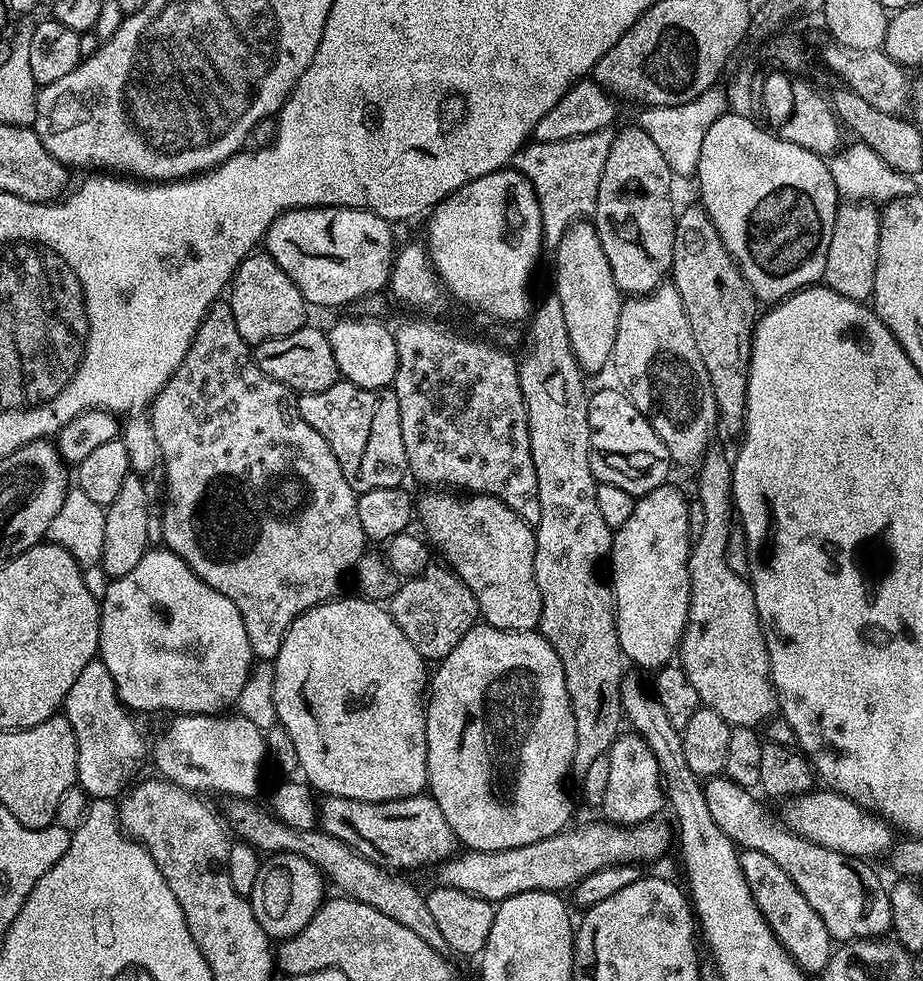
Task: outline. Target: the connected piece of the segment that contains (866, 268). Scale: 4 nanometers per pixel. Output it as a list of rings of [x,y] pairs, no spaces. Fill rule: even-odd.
[[[846,202],[837,207],[823,281],[827,287],[852,301],[865,303],[871,299],[874,272],[877,270],[879,213],[879,209],[870,202]]]

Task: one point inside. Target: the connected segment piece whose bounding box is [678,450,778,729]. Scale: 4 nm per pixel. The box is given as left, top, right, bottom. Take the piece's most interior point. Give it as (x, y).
(723, 651)

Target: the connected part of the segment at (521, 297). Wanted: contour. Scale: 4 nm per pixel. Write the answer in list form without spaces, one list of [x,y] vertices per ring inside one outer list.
[[[511,166],[499,168],[497,172],[474,178],[457,192],[451,192],[446,199],[432,209],[428,220],[428,240],[426,247],[432,260],[432,269],[440,278],[445,289],[452,291],[456,300],[481,308],[488,316],[504,322],[529,319],[534,308],[532,292],[528,283],[532,271],[540,260],[540,252],[545,251],[543,238],[542,210],[536,197],[534,186],[522,173]]]

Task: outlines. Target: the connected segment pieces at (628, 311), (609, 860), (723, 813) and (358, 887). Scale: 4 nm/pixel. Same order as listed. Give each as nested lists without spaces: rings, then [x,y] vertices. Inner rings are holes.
[[[662,283],[647,296],[634,296],[621,303],[610,372],[616,375],[615,383],[627,394],[630,402],[634,402],[650,426],[654,426],[658,438],[662,438],[671,454],[673,463],[694,466],[705,457],[713,447],[712,439],[718,433],[718,406],[714,402],[710,374],[706,374],[702,354],[698,354],[698,342],[694,342],[694,333],[690,330],[682,298],[672,283]]]
[[[653,818],[631,826],[607,822],[584,824],[581,828],[572,826],[550,838],[542,838],[542,842],[530,842],[530,846],[518,846],[514,850],[464,850],[439,865],[439,883],[445,888],[466,890],[466,894],[474,894],[478,898],[493,902],[505,900],[514,894],[526,894],[530,890],[568,890],[582,878],[614,864],[658,859],[667,850],[668,843],[671,840],[673,843],[674,840],[673,829],[668,829],[662,821],[663,819]]]
[[[723,774],[709,779],[703,785],[703,790],[706,806],[710,806],[710,815],[713,816],[714,822],[718,822],[718,830],[722,830],[722,834],[726,834],[726,838],[730,838],[732,843],[741,849],[758,850],[762,854],[766,854],[766,858],[774,858],[774,862],[778,862],[778,866],[782,866],[782,870],[786,870],[786,874],[790,874],[790,882],[794,882],[794,886],[798,886],[798,890],[802,890],[802,898],[806,898],[806,902],[810,902],[810,906],[814,906],[814,910],[818,910],[818,918],[822,918],[822,922],[826,922],[826,930],[832,936],[833,941],[871,940],[883,937],[891,929],[889,889],[886,884],[884,888],[879,874],[868,865],[871,863],[867,859],[847,856],[838,850],[826,850],[826,846],[818,846],[814,842],[794,834],[782,823],[781,817],[777,813],[775,816],[763,804],[765,801],[759,795],[755,796],[757,794],[755,791],[738,786]]]
[[[232,798],[227,801],[228,818],[232,821],[231,831],[237,832],[239,839],[243,843],[252,845],[255,849],[264,854],[274,852],[296,852],[300,856],[305,856],[311,864],[319,868],[321,873],[329,881],[337,884],[339,891],[345,896],[351,896],[358,902],[366,902],[382,914],[402,922],[413,934],[418,934],[422,942],[434,946],[434,950],[442,953],[449,951],[446,938],[442,938],[437,924],[434,923],[434,917],[430,914],[430,906],[425,893],[419,892],[412,884],[407,884],[404,880],[399,880],[395,871],[381,866],[375,860],[368,860],[362,854],[358,854],[350,846],[346,846],[338,838],[334,838],[323,830],[309,830],[299,832],[297,828],[286,826],[281,820],[276,819],[271,811],[259,808],[252,804],[248,798]],[[332,879],[332,880],[331,880]]]

